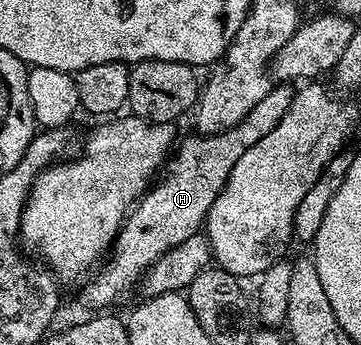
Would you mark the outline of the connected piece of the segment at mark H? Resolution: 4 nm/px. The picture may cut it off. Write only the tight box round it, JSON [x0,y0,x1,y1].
[85,85,295,312]

